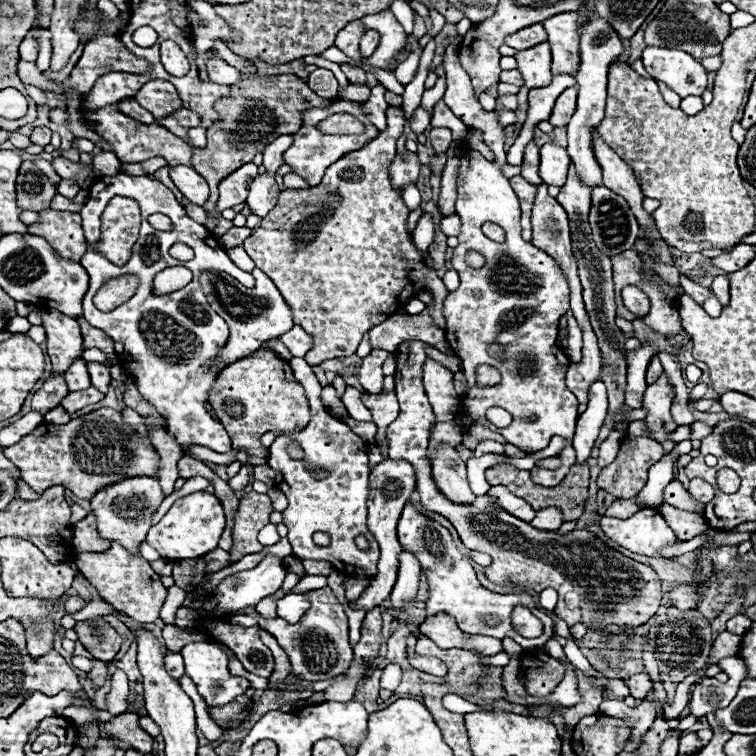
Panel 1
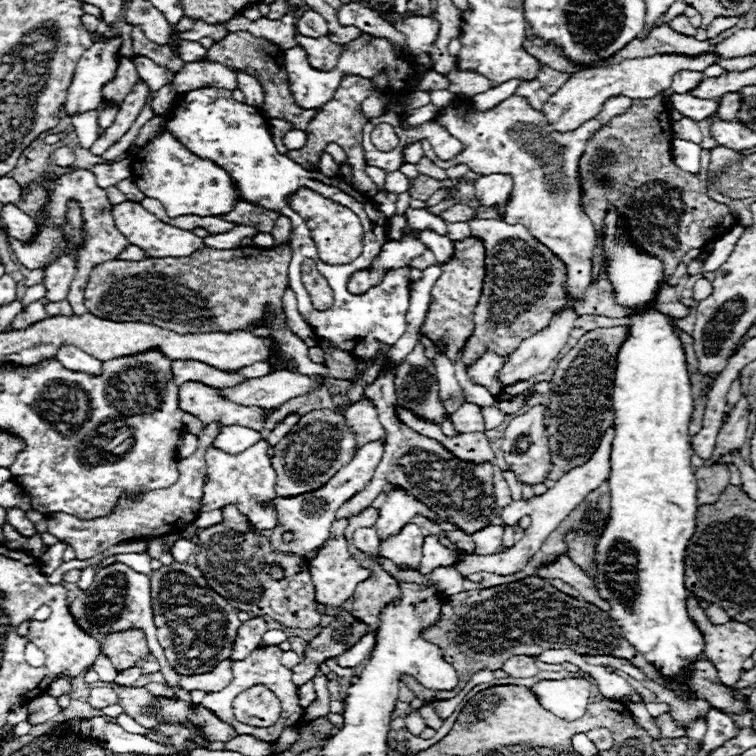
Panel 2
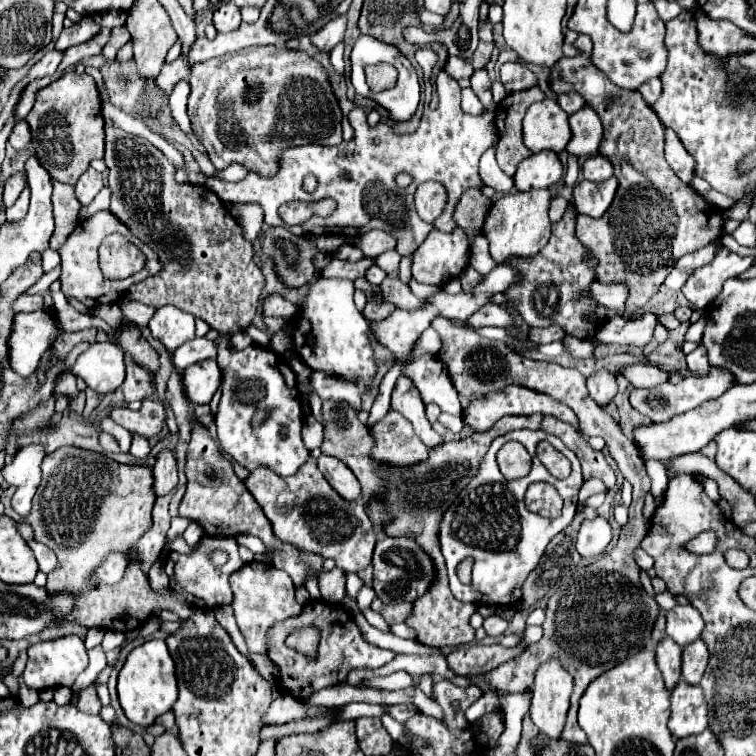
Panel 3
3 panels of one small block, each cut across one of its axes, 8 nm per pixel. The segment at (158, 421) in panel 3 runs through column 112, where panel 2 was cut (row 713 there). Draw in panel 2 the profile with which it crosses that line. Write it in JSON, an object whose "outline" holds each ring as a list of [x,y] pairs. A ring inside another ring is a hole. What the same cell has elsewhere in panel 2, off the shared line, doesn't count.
{"outline":[[[412,710],[412,712],[406,716],[406,730],[418,736],[418,734],[420,734],[424,728],[426,728],[424,718],[420,716],[420,712],[418,712],[418,710]]]}

